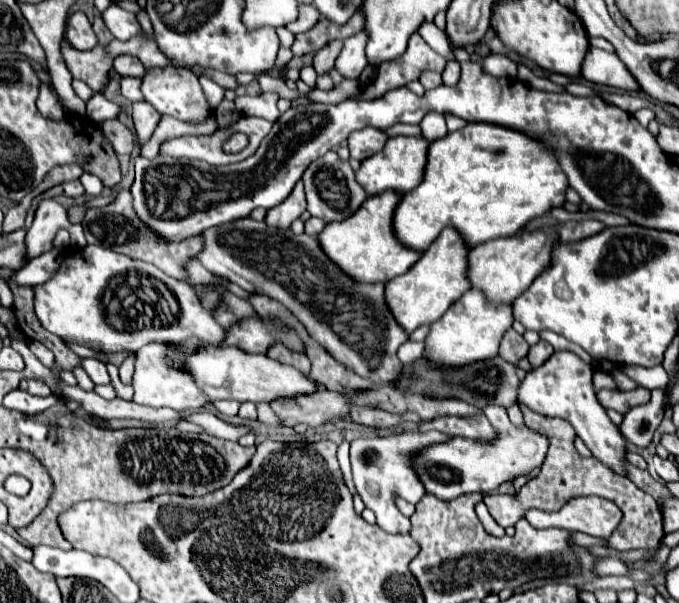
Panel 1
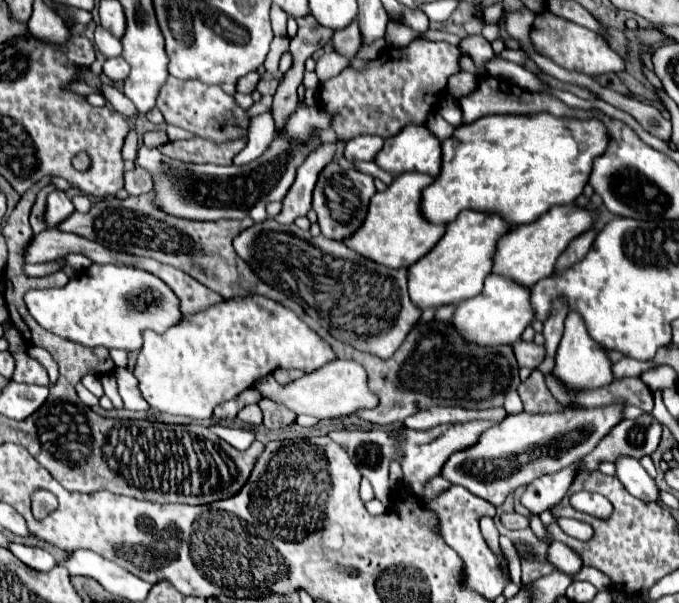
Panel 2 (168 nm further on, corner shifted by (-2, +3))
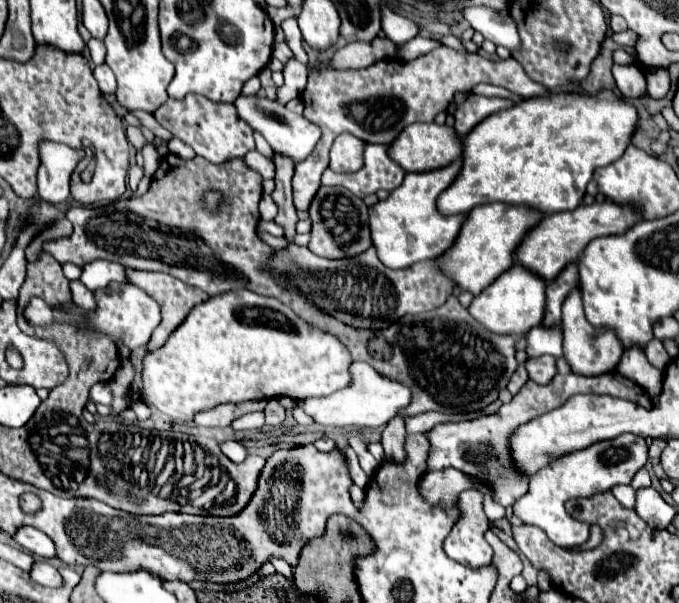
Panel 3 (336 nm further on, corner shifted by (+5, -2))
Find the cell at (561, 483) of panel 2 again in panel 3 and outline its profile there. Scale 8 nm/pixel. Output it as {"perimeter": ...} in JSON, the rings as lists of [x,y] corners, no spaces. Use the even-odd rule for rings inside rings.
{"perimeter":[[[624,433],[616,439],[608,439],[602,443],[594,443],[582,451],[560,455],[558,459],[536,471],[534,477],[530,477],[528,493],[514,503],[514,515],[522,519],[526,525],[540,527],[554,545],[572,551],[574,547],[580,547],[582,543],[588,541],[590,523],[574,519],[566,511],[566,503],[606,493],[614,485],[630,485],[632,477],[646,465],[646,461],[648,461],[646,441],[630,433]]]}

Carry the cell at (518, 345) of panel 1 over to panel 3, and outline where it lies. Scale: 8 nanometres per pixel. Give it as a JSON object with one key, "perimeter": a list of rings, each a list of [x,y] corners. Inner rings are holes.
{"perimeter":[[[542,355],[538,359],[528,359],[526,361],[526,371],[528,371],[532,381],[536,381],[540,385],[546,385],[558,373],[556,371],[556,359],[550,357],[550,355]]]}

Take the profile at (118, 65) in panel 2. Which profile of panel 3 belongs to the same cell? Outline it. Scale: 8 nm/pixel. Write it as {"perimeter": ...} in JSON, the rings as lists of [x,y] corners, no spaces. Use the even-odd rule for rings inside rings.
{"perimeter":[[[98,65],[98,67],[94,67],[92,73],[94,73],[94,79],[98,81],[98,87],[104,95],[110,95],[116,91],[116,79],[108,65]]]}

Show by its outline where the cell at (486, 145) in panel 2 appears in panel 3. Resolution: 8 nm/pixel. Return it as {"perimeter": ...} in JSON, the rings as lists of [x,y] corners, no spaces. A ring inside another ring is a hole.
{"perimeter":[[[602,89],[598,93],[550,93],[548,97],[530,97],[510,111],[500,111],[484,119],[462,137],[464,167],[454,183],[438,197],[438,211],[444,215],[468,213],[476,205],[502,201],[508,205],[530,205],[546,215],[558,211],[572,211],[582,203],[586,185],[590,183],[594,169],[606,167],[620,159],[630,145],[638,125],[638,111],[632,103],[616,97],[612,91]]]}

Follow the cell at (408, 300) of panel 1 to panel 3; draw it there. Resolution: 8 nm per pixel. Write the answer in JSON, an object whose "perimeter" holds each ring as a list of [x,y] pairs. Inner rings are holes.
{"perimeter":[[[486,203],[482,207],[474,207],[468,213],[468,219],[462,225],[456,243],[436,261],[440,263],[440,269],[456,281],[460,289],[468,289],[478,295],[490,283],[494,283],[498,275],[514,265],[514,253],[518,245],[522,243],[524,235],[540,223],[542,217],[544,215],[534,215],[534,211],[526,211],[526,207],[506,207],[506,203]]]}

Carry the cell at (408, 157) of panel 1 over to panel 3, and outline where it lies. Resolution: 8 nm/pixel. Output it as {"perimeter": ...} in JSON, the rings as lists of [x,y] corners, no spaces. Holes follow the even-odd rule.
{"perimeter":[[[412,123],[406,127],[398,139],[390,145],[388,155],[406,171],[432,171],[450,165],[454,159],[462,155],[462,137],[448,125],[436,123]]]}

